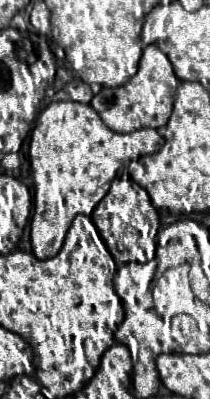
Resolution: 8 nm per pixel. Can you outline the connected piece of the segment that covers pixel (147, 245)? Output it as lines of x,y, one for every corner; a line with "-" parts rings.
120,173
108,191
108,195
96,205
90,219
94,219
96,229
100,231
108,251
114,257
116,271
119,267
138,261
145,263
154,258
156,253
156,236
160,229
158,211
152,205
148,193
126,175

